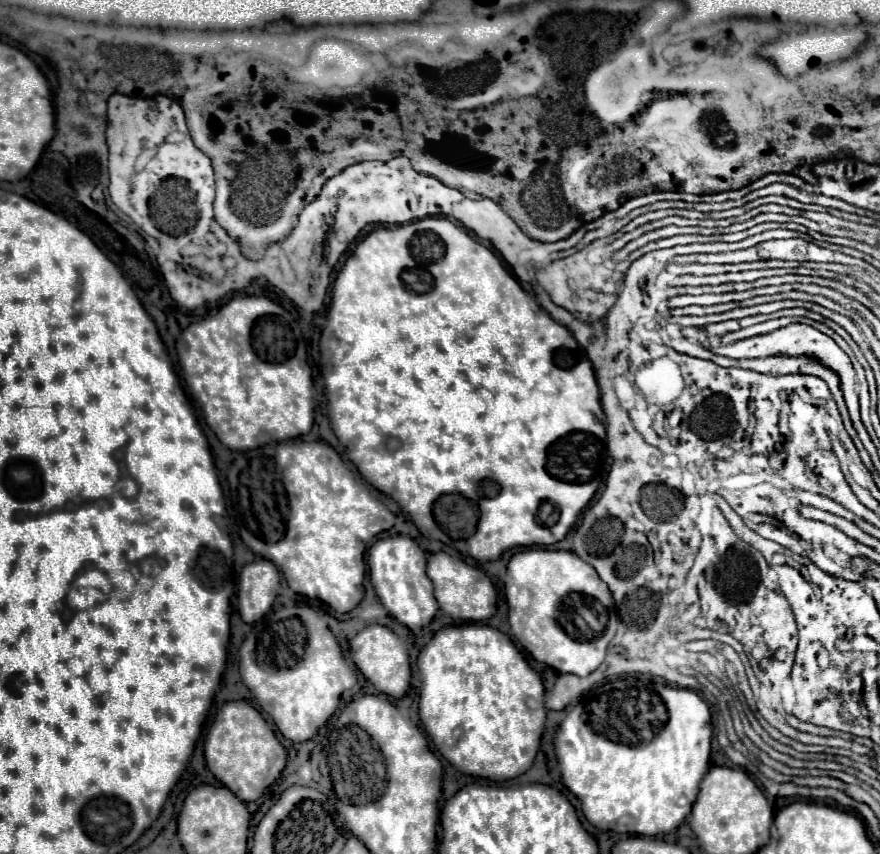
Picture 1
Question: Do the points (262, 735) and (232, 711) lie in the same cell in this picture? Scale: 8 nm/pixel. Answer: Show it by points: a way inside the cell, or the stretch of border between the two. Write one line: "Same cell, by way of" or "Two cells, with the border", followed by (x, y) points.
Same cell, by way of (249, 724)

